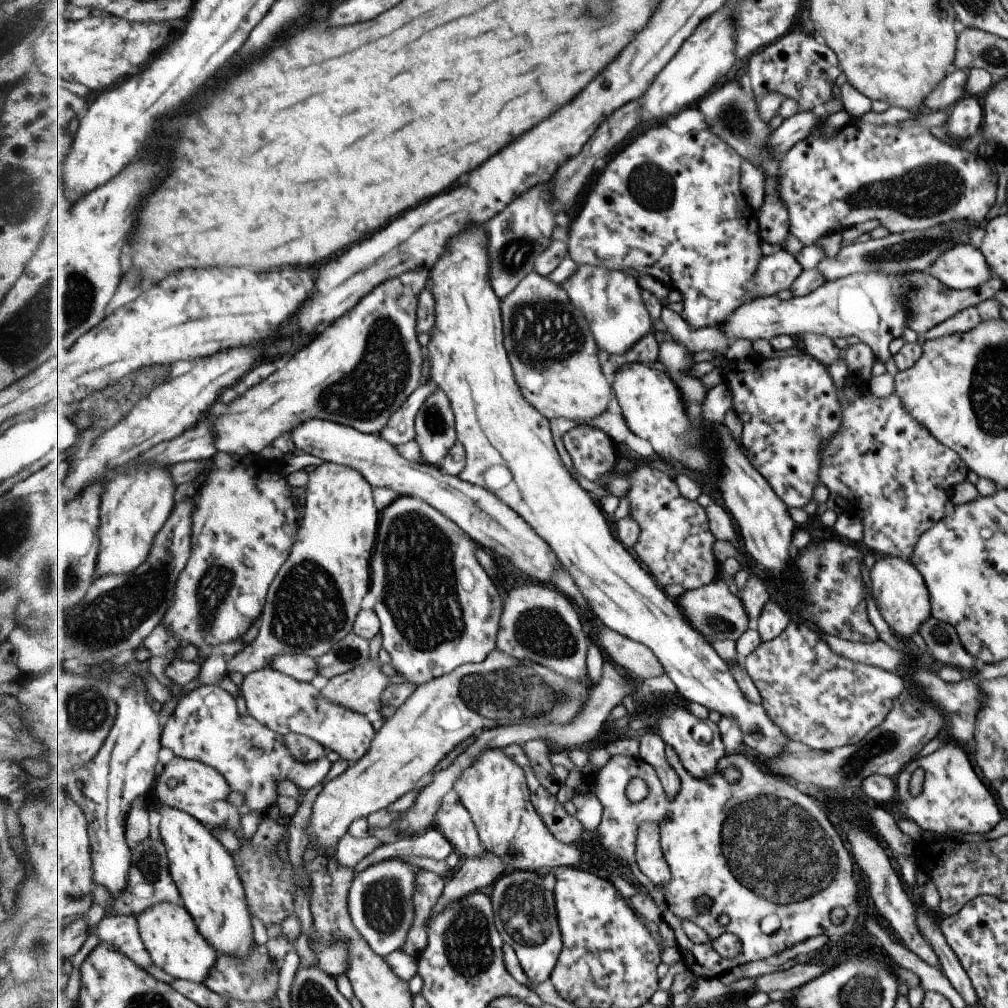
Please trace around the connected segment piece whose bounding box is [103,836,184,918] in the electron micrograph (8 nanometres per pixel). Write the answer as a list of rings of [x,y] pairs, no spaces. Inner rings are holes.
[[[153,836],[146,838],[143,842],[131,846],[133,856],[133,868],[130,872],[129,887],[122,895],[115,897],[112,901],[112,911],[107,913],[105,910],[105,917],[118,916],[134,916],[142,913],[146,908],[153,907],[157,903],[175,903],[184,904],[184,900],[178,889],[178,884],[175,882],[174,876],[170,871],[170,860],[166,849],[166,844],[160,836],[155,840]]]

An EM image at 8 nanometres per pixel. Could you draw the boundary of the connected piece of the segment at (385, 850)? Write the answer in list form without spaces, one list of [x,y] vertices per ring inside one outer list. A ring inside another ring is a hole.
[[[432,827],[421,835],[401,838],[394,843],[382,843],[357,862],[353,870],[355,870],[355,874],[360,873],[372,864],[391,857],[425,857],[444,861],[447,856],[455,852],[455,847],[439,828]]]

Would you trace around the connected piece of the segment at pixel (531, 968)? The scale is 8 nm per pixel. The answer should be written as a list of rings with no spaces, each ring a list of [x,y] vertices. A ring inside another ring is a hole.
[[[515,871],[504,873],[489,893],[497,914],[497,928],[506,944],[515,949],[530,982],[540,985],[549,980],[564,947],[554,891],[545,888],[545,882],[537,872]]]

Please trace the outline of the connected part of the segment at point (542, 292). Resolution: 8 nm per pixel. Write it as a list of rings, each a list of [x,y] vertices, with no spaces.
[[[533,271],[529,276],[526,276],[520,285],[502,301],[502,319],[504,322],[505,344],[507,352],[510,356],[514,373],[517,376],[518,383],[522,389],[522,393],[526,396],[526,399],[530,401],[535,408],[538,408],[548,419],[551,418],[563,418],[567,420],[581,420],[584,423],[591,422],[595,418],[599,418],[601,414],[605,414],[607,410],[611,411],[616,408],[614,388],[609,382],[609,379],[603,372],[601,361],[599,358],[600,348],[595,342],[593,333],[590,329],[590,324],[587,322],[586,316],[582,313],[581,309],[575,308],[575,305],[571,302],[570,296],[567,291],[561,286],[561,284],[551,282],[546,275],[539,275],[536,271]]]

